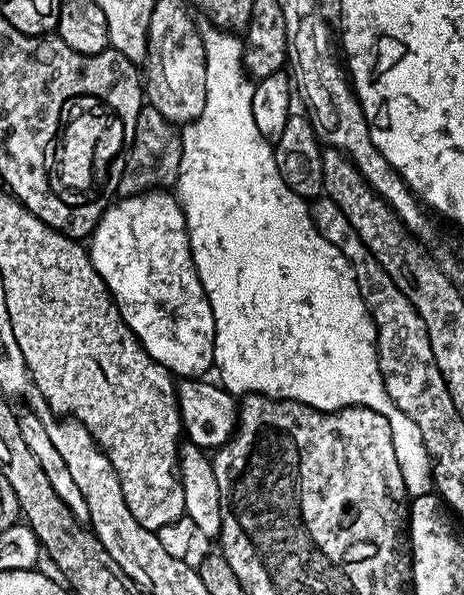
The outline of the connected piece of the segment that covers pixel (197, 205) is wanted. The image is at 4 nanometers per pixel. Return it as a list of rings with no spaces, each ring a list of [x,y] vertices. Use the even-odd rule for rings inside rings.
[[[212,31],[216,33],[203,34],[204,58],[206,59],[206,107],[202,107],[202,115],[191,122],[183,130],[182,163],[180,173],[176,176],[174,186],[175,196],[184,208],[184,218],[188,224],[188,238],[192,247],[192,262],[198,271],[198,279],[206,291],[206,299],[210,303],[210,311],[214,311],[214,369],[220,372],[219,384],[233,395],[259,395],[274,397],[278,401],[297,401],[303,405],[314,407],[323,413],[336,413],[340,409],[352,409],[355,405],[370,411],[378,411],[378,415],[386,415],[390,423],[390,431],[394,435],[394,451],[398,455],[398,468],[402,470],[404,488],[409,498],[426,495],[433,492],[434,478],[432,476],[432,459],[426,451],[426,443],[422,439],[422,431],[418,431],[418,423],[410,419],[390,399],[386,391],[386,383],[382,379],[382,371],[378,363],[376,350],[376,328],[372,316],[368,314],[366,303],[360,294],[356,276],[351,263],[323,237],[314,223],[309,202],[300,197],[282,179],[276,162],[276,150],[273,142],[267,141],[258,131],[258,123],[254,123],[254,81],[246,68],[244,60],[244,42],[235,32]]]

